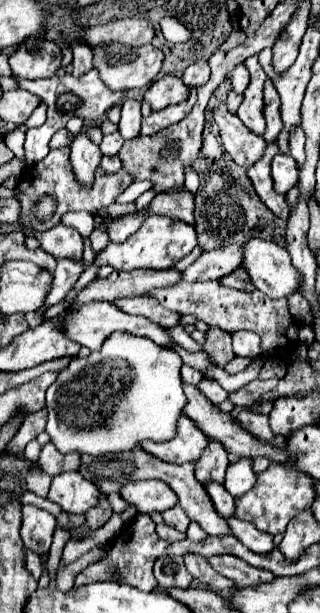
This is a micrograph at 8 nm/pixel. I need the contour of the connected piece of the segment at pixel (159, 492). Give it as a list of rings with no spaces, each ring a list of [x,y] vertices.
[[[146,480],[146,482],[132,482],[126,484],[120,490],[120,496],[136,506],[140,514],[150,514],[150,512],[164,512],[172,506],[178,504],[176,494],[160,480]]]

